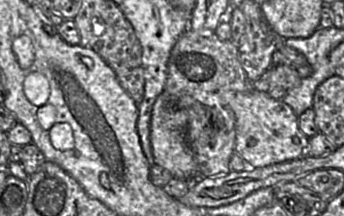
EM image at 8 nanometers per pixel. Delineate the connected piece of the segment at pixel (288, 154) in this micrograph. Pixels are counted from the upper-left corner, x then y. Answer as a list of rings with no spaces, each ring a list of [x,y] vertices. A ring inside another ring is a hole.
[[[250,88],[236,94],[231,108],[235,115],[235,152],[249,167],[265,167],[306,156],[309,138],[299,129],[299,117],[282,99]]]

